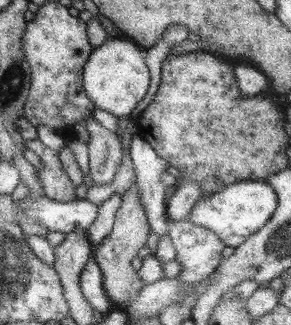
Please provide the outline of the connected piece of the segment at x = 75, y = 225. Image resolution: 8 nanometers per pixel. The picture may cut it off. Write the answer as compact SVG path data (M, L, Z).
M28 196L20 203L26 217L38 220L46 229L52 232L85 232L94 224L98 216L99 206L88 200L75 200L60 203L46 196L32 201Z

